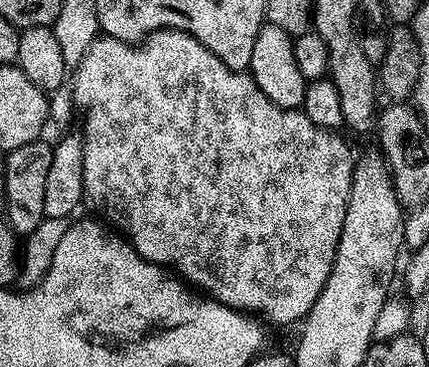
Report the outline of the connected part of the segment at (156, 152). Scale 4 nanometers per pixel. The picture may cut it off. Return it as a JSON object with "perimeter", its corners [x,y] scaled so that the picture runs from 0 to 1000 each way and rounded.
{"perimeter":[[[382,76],[373,87],[359,87],[343,109],[322,120],[296,120],[263,98],[235,95],[200,136],[200,147],[186,174],[166,199],[163,243],[170,286],[184,302],[186,294],[196,302],[196,354],[191,354],[196,387],[196,460],[191,463],[191,496],[196,499],[193,542],[200,548],[203,561],[207,556],[226,578],[217,578],[226,591],[240,594],[273,635],[287,638],[298,662],[305,665],[308,678],[324,698],[340,703],[350,714],[371,719],[385,733],[399,736],[408,749],[436,766],[450,787],[483,801],[492,815],[508,820],[513,828],[524,828],[529,839],[545,839],[566,845],[580,856],[594,856],[599,864],[622,875],[627,886],[632,886],[629,880],[681,883],[688,872],[690,880],[706,875],[709,864],[716,861],[718,850],[732,834],[741,801],[751,801],[751,779],[760,779],[760,757],[769,757],[769,736],[779,725],[779,692],[788,681],[788,659],[797,638],[797,605],[807,594],[807,550],[816,540],[825,414],[811,406],[809,387],[793,373],[793,365],[774,354],[758,354],[732,343],[732,332],[723,332],[723,322],[713,322],[713,311],[699,294],[650,294],[646,283],[629,278],[629,267],[620,267],[620,256],[611,256],[611,245],[601,245],[601,234],[592,223],[585,202],[576,193],[548,196],[545,191],[536,191],[536,180],[527,180],[527,169],[517,169],[517,158],[508,158],[497,142],[480,136],[480,125],[471,125],[471,114],[462,114],[443,93],[417,87],[403,76]]]}

